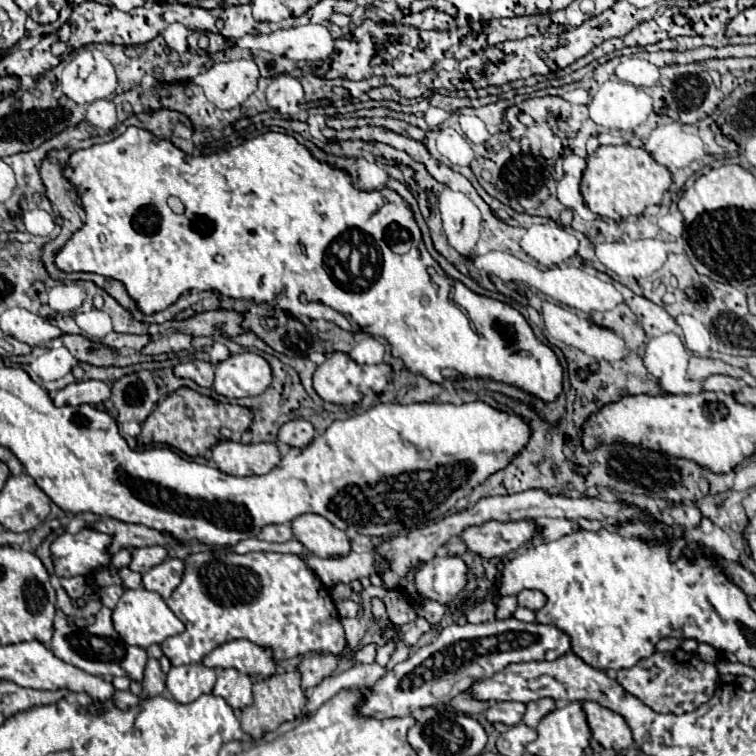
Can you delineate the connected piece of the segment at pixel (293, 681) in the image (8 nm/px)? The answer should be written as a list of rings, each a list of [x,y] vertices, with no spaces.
[[[276,673],[268,681],[254,683],[254,703],[250,707],[242,709],[242,731],[250,737],[262,737],[268,731],[278,729],[286,719],[294,719],[302,713],[306,705],[306,695],[300,687],[300,673]]]

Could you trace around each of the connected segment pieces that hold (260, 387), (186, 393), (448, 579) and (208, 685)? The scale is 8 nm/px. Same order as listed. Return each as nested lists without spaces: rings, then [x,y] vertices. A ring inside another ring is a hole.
[[[250,351],[230,355],[226,361],[216,363],[214,371],[214,391],[228,399],[260,395],[272,379],[268,361]]]
[[[180,387],[178,391],[170,393],[142,423],[142,433],[138,435],[138,441],[144,445],[150,443],[164,443],[174,449],[184,451],[190,457],[204,455],[206,449],[211,448],[214,443],[222,440],[221,427],[228,427],[232,431],[230,439],[240,441],[242,433],[250,429],[252,411],[248,407],[218,402],[211,397],[196,393],[188,387]]]
[[[434,557],[430,559],[420,573],[416,573],[416,589],[420,589],[420,597],[430,597],[440,603],[452,601],[460,589],[466,585],[466,563],[460,557]]]
[[[190,663],[180,667],[170,667],[166,687],[172,699],[178,703],[192,703],[200,695],[210,693],[216,681],[215,669],[210,669],[202,663]]]

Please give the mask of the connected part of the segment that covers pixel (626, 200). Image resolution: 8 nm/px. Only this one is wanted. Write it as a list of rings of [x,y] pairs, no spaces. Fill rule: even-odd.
[[[628,143],[622,145],[604,145],[594,151],[588,159],[580,191],[586,205],[600,217],[626,217],[640,215],[646,207],[658,205],[662,195],[668,191],[672,177],[664,165],[652,161],[650,153]]]

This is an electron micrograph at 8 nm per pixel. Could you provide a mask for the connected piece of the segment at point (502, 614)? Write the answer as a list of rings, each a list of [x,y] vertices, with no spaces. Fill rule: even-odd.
[[[504,595],[504,597],[498,597],[496,599],[496,617],[498,619],[508,619],[514,615],[514,611],[518,609],[518,599],[512,597],[512,595]]]

